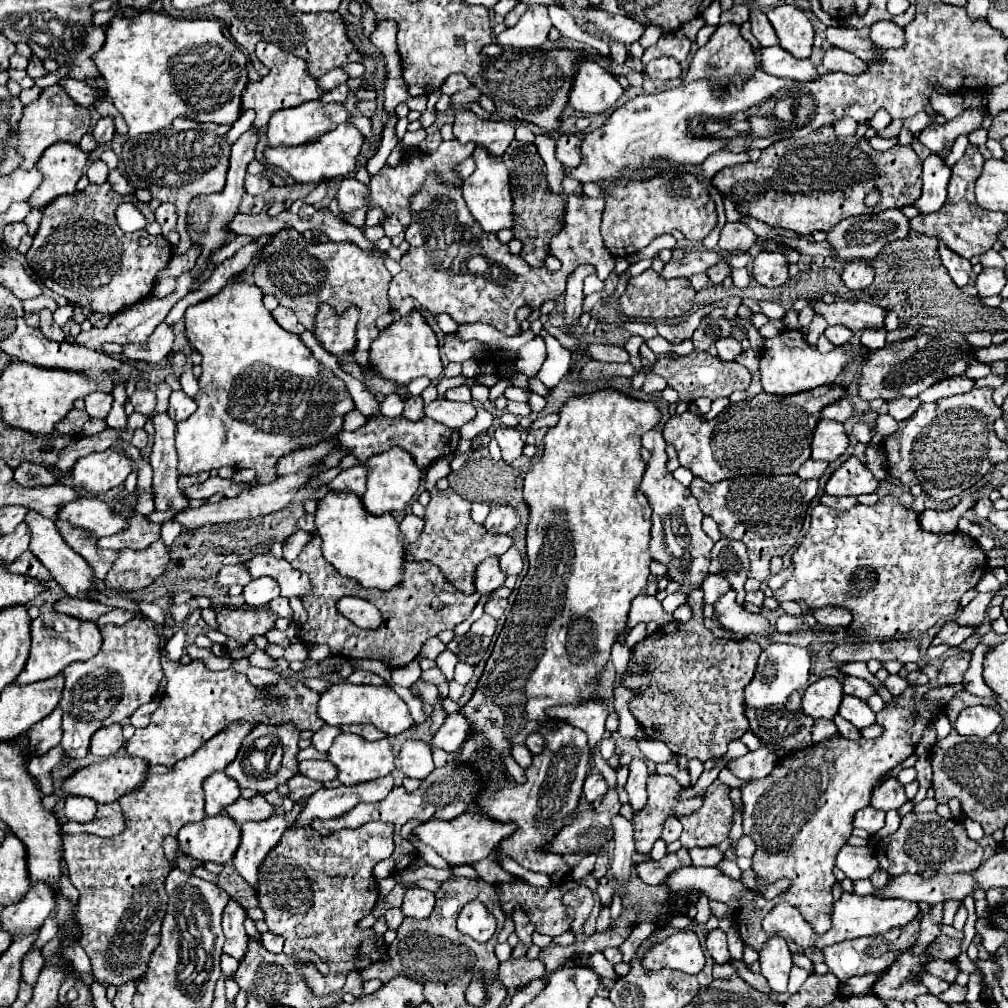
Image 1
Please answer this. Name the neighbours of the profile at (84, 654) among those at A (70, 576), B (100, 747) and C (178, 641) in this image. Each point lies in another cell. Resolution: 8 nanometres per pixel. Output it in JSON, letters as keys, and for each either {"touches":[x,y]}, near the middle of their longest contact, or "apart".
{"A":"apart","B":"apart","C":"apart"}

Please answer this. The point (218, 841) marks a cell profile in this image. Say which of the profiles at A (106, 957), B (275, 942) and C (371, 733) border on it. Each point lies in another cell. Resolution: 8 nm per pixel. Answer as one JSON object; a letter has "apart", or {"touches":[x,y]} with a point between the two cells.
{"A":{"touches":[189,822]},"B":"apart","C":"apart"}

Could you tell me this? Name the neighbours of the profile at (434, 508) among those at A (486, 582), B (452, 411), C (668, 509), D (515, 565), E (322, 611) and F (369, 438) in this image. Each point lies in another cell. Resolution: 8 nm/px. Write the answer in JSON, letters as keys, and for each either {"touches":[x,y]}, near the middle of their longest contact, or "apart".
{"A":{"touches":[476,566]},"B":"apart","C":"apart","D":{"touches":[505,551]},"E":{"touches":[443,575]},"F":{"touches":[438,458]}}

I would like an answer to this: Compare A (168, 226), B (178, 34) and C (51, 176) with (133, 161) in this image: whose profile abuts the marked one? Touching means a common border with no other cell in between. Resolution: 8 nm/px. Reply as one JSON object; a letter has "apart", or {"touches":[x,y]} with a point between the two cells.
{"A":{"touches":[173,204]},"B":{"touches":[181,117]},"C":"apart"}

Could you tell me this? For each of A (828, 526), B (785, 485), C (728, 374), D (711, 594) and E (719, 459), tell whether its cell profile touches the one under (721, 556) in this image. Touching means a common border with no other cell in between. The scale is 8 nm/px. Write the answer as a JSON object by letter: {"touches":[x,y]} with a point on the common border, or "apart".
{"A":"apart","B":{"touches":[745,546]},"C":"apart","D":{"touches":[723,576]},"E":"apart"}

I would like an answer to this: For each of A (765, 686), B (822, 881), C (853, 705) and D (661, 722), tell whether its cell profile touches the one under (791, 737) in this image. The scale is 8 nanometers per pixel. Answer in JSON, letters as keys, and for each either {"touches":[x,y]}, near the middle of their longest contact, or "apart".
{"A":{"touches":[773,704]},"B":{"touches":[799,749]},"C":"apart","D":{"touches":[747,718]}}

